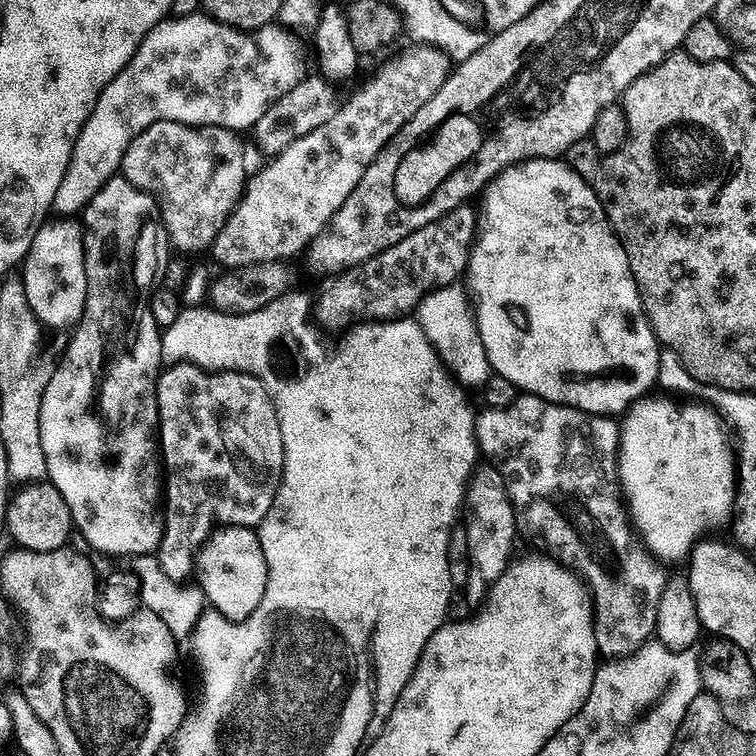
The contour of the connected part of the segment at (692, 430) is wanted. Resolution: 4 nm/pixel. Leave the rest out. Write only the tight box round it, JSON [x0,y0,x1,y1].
[620,398,734,561]

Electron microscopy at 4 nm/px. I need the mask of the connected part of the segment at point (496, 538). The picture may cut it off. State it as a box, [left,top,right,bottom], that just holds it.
[462,467,518,606]

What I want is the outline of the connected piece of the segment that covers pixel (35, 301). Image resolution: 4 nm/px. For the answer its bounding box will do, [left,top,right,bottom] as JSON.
[22,218,89,329]

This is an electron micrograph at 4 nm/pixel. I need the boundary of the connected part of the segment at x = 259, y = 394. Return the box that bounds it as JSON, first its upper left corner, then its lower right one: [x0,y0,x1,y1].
[154,363,284,581]

